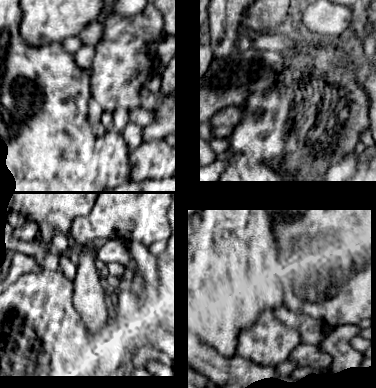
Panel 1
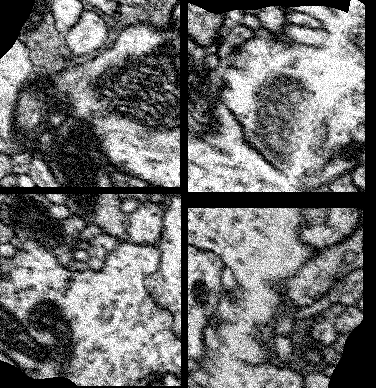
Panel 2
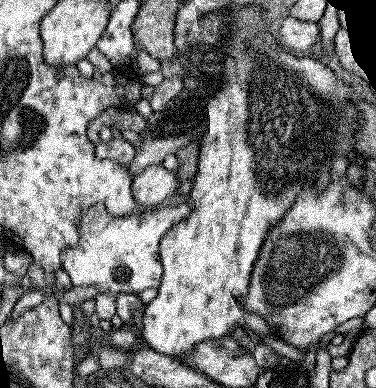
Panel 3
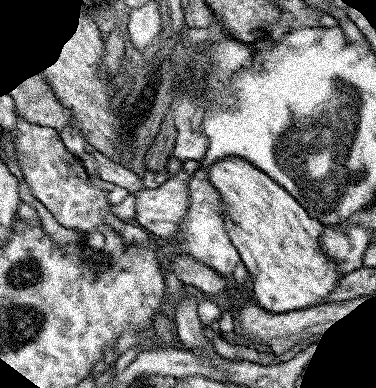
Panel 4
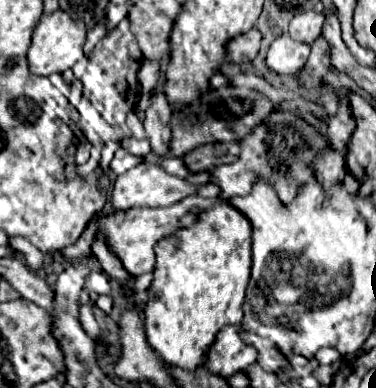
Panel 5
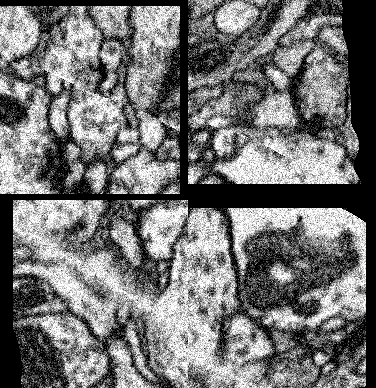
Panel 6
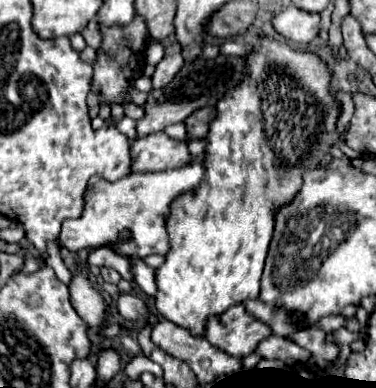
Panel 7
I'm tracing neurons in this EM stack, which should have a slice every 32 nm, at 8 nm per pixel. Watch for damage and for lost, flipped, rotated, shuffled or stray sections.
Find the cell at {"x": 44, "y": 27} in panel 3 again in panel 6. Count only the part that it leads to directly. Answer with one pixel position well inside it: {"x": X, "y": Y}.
{"x": 13, "y": 32}

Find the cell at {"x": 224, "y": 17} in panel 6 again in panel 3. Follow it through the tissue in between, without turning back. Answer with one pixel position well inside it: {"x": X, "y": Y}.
{"x": 303, "y": 35}

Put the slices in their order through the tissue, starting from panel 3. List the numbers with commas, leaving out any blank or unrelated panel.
3, 2, 7, 1, 5, 4, 6

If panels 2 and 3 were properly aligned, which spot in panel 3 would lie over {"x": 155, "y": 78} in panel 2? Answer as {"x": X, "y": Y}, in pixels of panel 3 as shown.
{"x": 291, "y": 108}

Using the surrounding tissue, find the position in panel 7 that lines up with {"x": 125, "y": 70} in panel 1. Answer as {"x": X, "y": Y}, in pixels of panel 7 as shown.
{"x": 118, "y": 73}

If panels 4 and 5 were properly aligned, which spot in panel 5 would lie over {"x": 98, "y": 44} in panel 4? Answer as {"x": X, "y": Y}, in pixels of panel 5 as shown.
{"x": 247, "y": 26}

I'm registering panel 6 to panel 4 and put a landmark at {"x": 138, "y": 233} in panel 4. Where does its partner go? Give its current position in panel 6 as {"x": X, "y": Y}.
{"x": 100, "y": 180}

